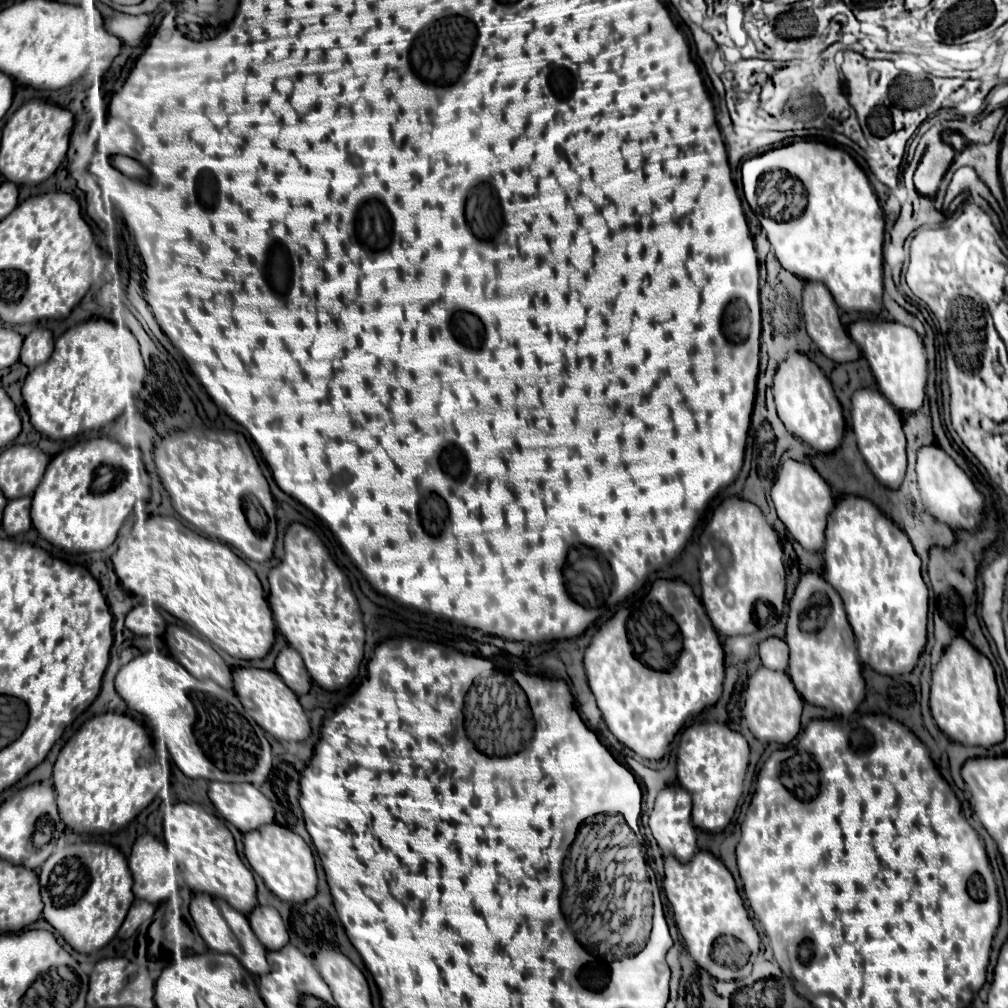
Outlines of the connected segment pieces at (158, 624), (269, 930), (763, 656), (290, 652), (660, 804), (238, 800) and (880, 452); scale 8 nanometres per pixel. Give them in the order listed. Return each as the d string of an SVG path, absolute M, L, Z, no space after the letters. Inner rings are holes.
M140 602L126 614L126 628L140 636L162 636L166 622L154 604Z
M256 906L248 914L250 926L256 932L258 940L268 948L268 950L280 950L288 944L288 928L280 916L280 912L274 906Z
M768 636L758 644L758 656L762 664L770 670L786 670L788 666L788 646L778 636Z
M284 646L278 656L276 656L276 664L274 664L276 674L288 684L288 688L292 692L306 694L310 690L310 676L304 668L304 660L302 656L292 648L292 646Z
M674 784L674 786L666 786L664 790L658 792L656 804L654 804L650 818L648 818L648 826L654 834L660 850L664 854L676 856L680 862L688 862L696 852L696 828L690 818L690 808L692 808L690 794L682 786Z
M210 782L208 796L216 810L240 832L256 830L274 820L274 808L270 800L252 784Z
M862 388L852 396L852 430L858 450L870 472L884 488L900 488L906 476L906 436L902 432L902 416L884 400L878 388Z

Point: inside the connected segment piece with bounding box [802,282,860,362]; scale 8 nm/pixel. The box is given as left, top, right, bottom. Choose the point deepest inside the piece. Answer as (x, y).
(823, 324)

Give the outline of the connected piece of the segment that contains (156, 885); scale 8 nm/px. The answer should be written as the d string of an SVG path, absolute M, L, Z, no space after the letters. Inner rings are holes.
M142 834L132 842L132 852L128 856L128 868L130 868L132 878L134 878L132 892L140 900L148 900L152 904L158 904L158 902L168 900L180 892L178 868L170 858L168 846L164 844L164 840L152 836L152 834Z

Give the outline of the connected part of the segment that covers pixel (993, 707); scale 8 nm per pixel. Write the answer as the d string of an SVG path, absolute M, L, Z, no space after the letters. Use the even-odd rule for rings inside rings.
M954 636L932 668L930 710L938 728L956 742L992 746L1004 740L1004 716L992 664L964 636Z

